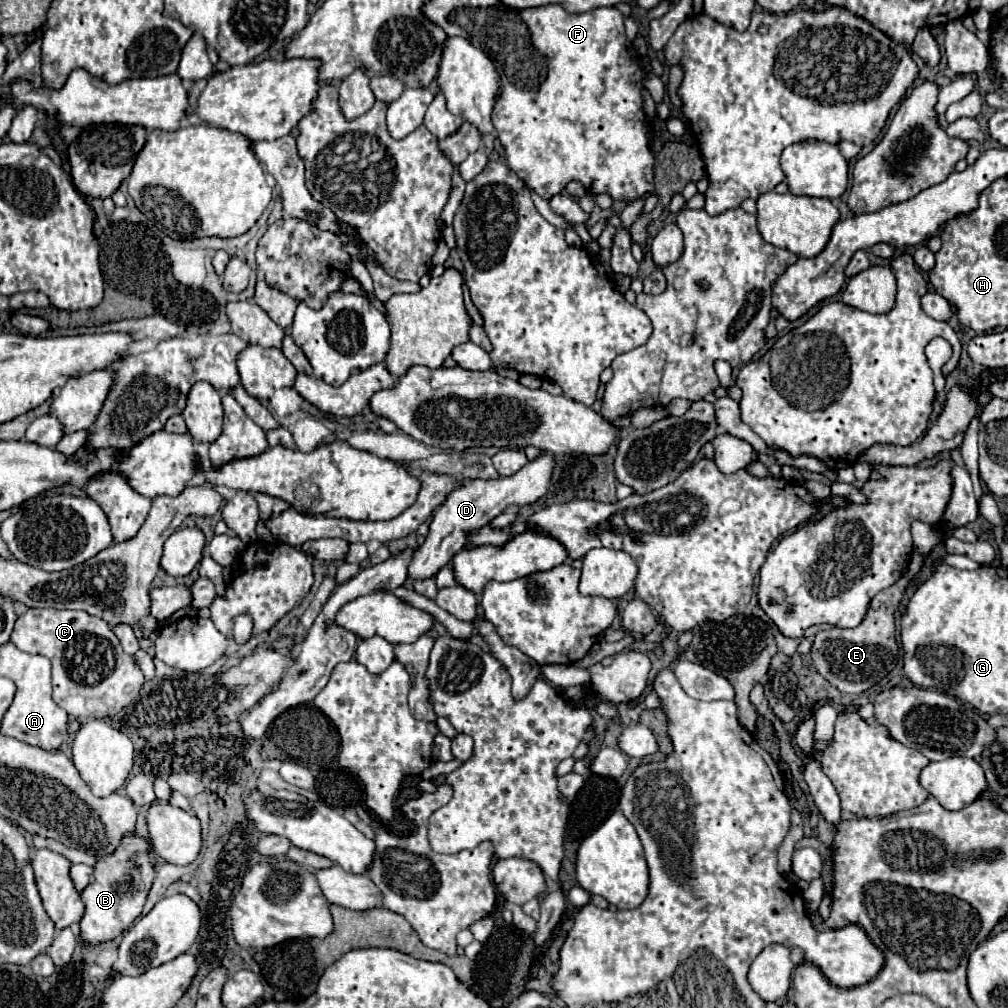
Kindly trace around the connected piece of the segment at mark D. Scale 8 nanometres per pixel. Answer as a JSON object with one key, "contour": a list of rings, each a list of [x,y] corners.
{"contour":[[[543,454],[537,460],[529,462],[525,468],[521,468],[517,474],[497,480],[465,480],[461,488],[451,492],[451,496],[445,500],[445,504],[435,512],[433,522],[429,526],[429,534],[425,542],[415,550],[415,556],[409,564],[409,576],[415,580],[431,578],[435,576],[449,560],[455,556],[455,552],[461,552],[467,544],[469,532],[477,532],[485,524],[489,524],[495,516],[499,516],[509,506],[525,506],[535,500],[539,500],[549,486],[549,478],[553,472],[553,466],[559,462],[559,458],[551,454]]]}

